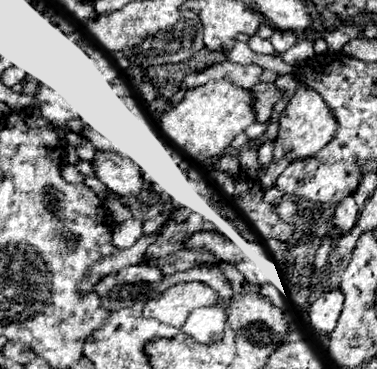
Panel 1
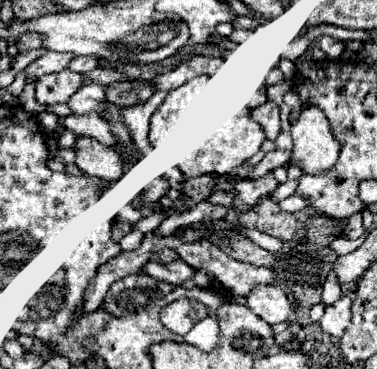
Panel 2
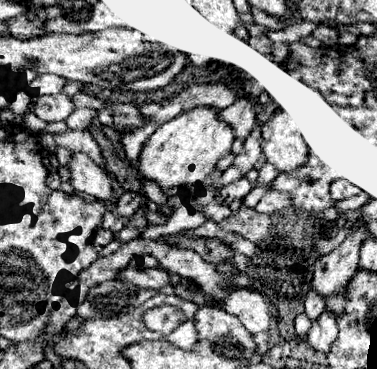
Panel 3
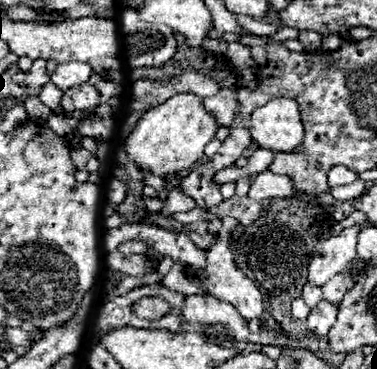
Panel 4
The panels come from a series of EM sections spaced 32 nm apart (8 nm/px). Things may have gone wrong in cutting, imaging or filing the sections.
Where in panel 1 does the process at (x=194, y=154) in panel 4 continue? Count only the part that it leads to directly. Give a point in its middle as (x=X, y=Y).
(x=204, y=124)

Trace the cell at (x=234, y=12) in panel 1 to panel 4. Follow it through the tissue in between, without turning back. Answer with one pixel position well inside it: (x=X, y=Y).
(x=189, y=14)

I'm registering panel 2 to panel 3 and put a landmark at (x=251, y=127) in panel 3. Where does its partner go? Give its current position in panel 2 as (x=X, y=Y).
(x=277, y=129)

